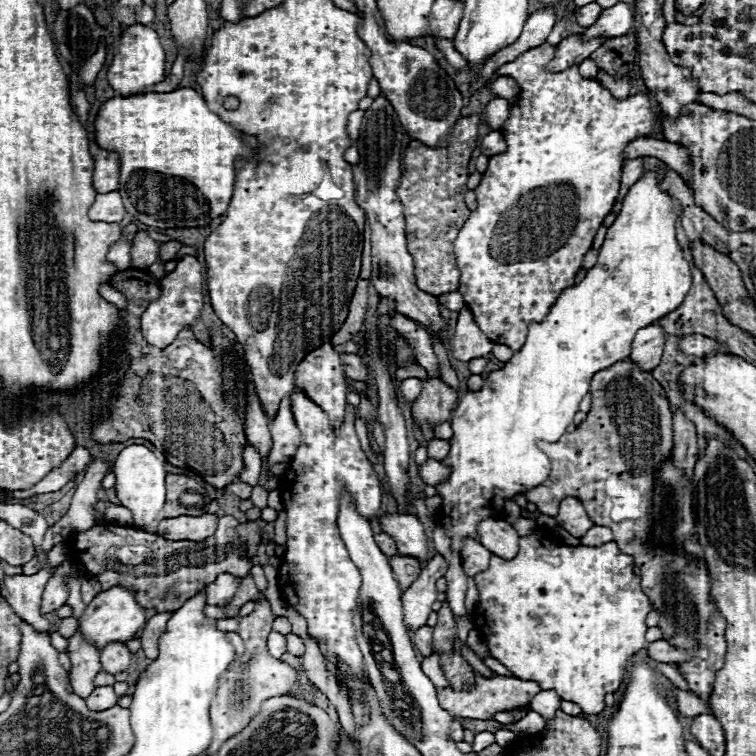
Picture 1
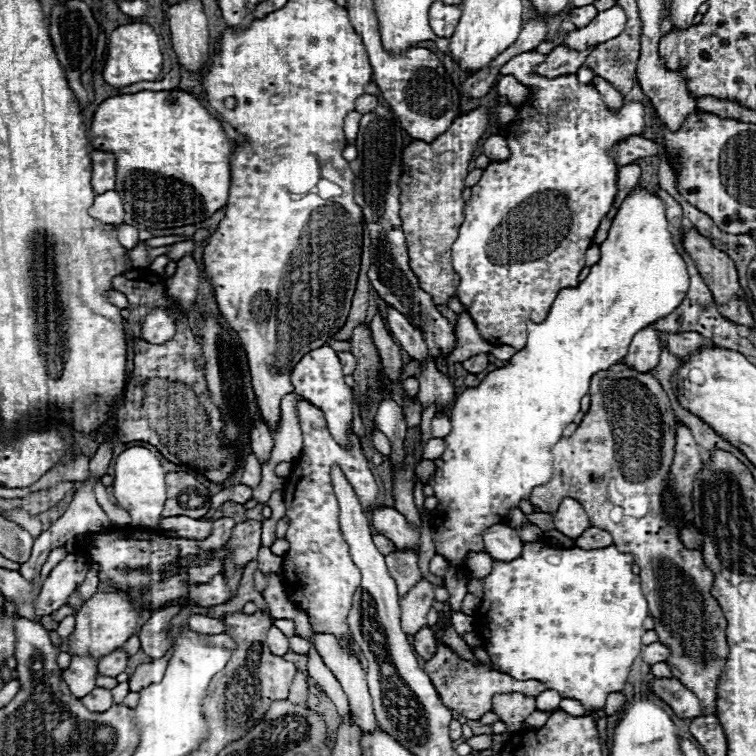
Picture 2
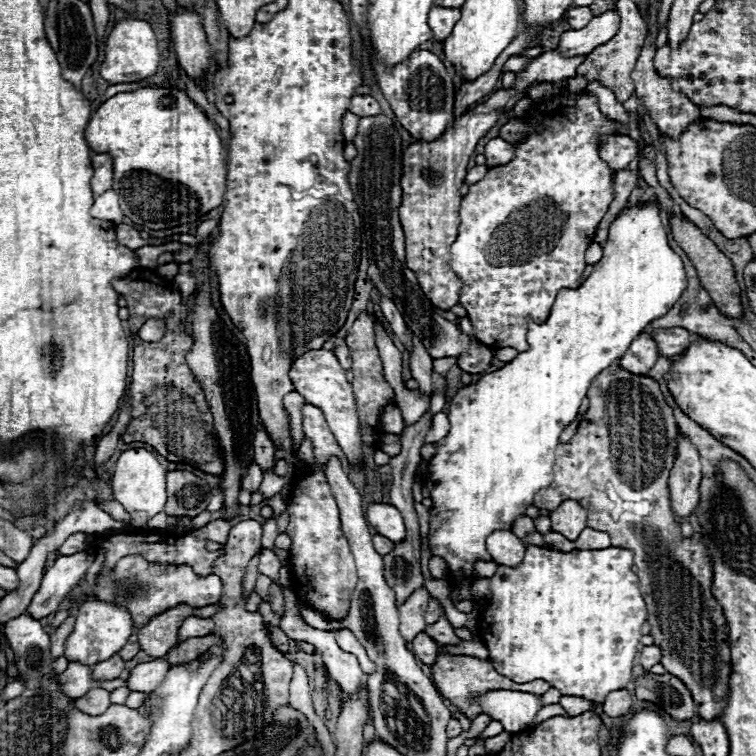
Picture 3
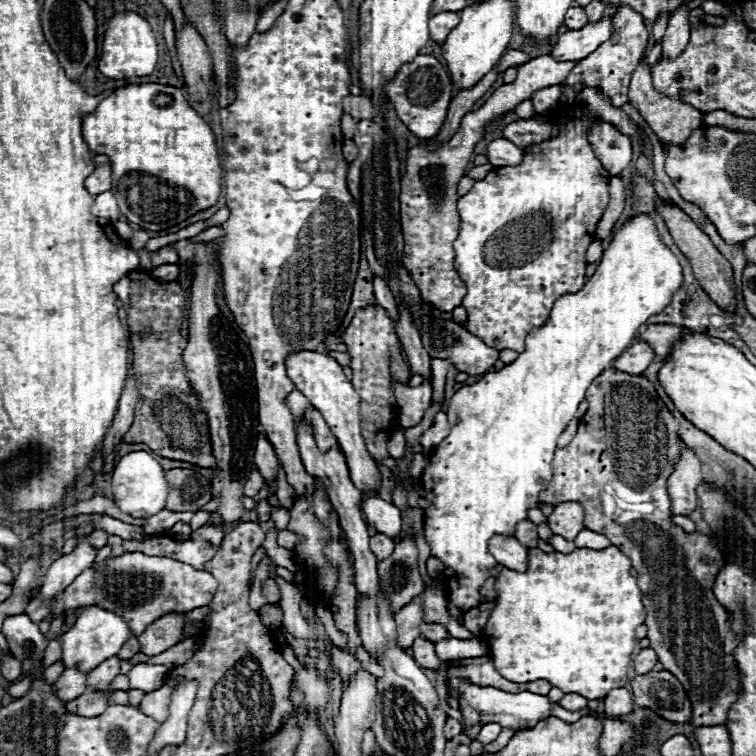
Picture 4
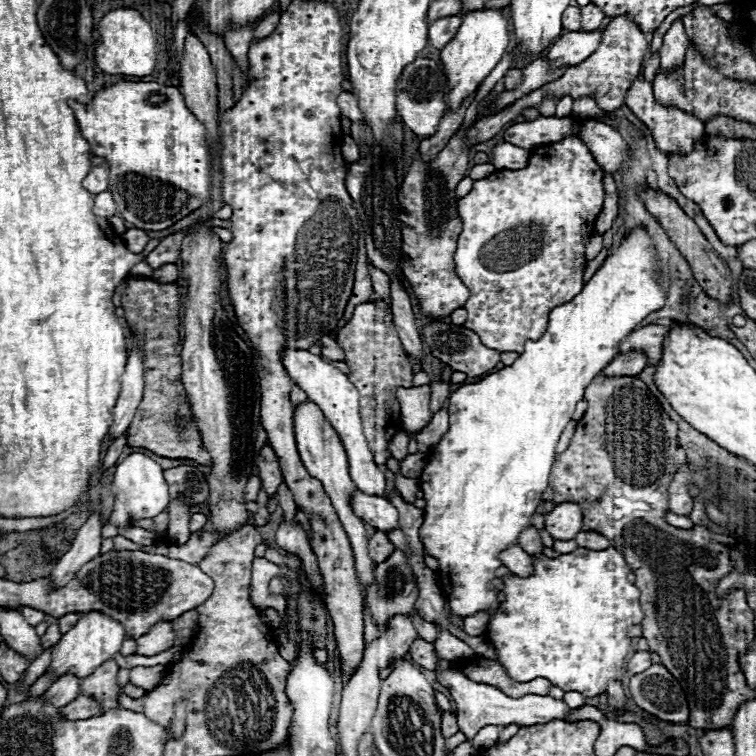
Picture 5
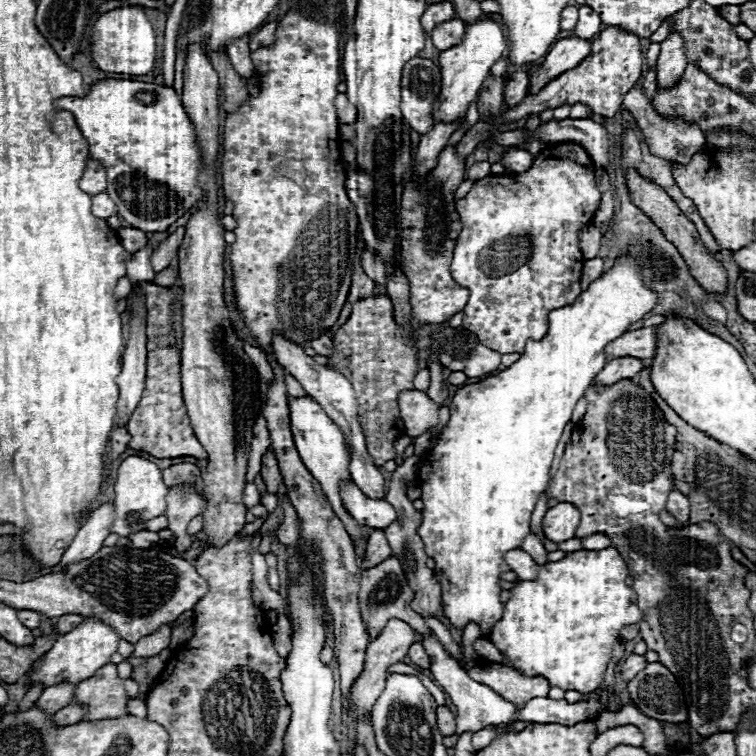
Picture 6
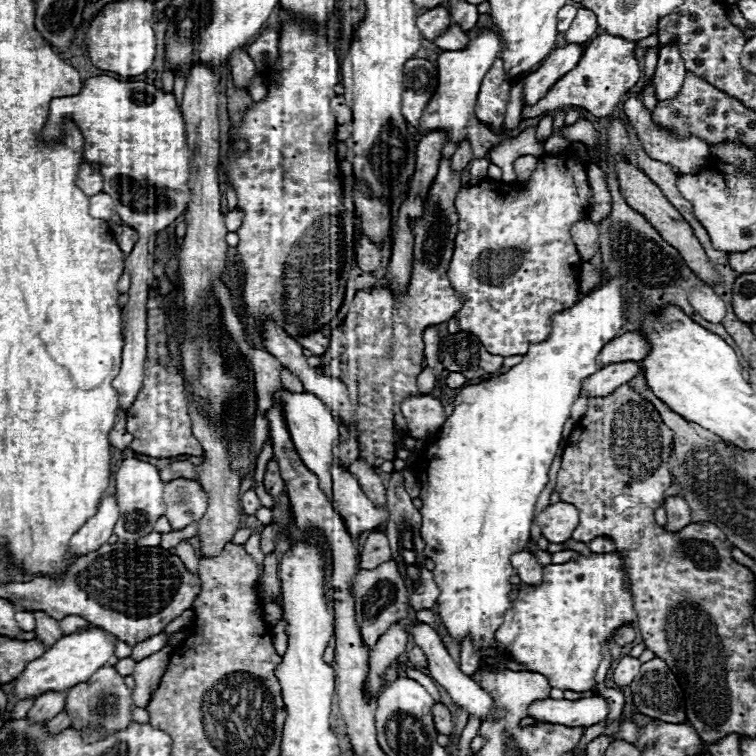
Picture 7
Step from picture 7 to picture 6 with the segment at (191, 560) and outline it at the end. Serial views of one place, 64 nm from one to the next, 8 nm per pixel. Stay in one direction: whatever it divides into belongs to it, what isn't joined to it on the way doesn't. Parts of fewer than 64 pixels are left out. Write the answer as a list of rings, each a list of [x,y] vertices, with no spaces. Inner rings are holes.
[[[176,486],[170,488],[166,496],[166,518],[168,518],[168,530],[174,534],[176,550],[188,550],[190,548],[190,534],[186,532],[190,520],[204,512],[206,500],[194,492],[192,486]]]

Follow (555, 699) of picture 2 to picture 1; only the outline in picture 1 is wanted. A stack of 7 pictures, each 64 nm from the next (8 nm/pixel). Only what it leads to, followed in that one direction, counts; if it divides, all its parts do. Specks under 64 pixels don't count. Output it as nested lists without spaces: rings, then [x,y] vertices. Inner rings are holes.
[[[540,690],[532,700],[530,700],[530,710],[542,714],[546,718],[546,724],[554,718],[554,714],[558,712],[562,698],[558,698],[558,694],[554,690]]]

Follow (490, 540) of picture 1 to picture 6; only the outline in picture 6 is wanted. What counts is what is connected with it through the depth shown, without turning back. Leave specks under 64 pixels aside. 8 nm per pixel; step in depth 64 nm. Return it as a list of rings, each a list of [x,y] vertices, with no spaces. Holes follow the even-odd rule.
[[[520,548],[506,552],[504,560],[510,566],[510,570],[514,570],[518,574],[518,578],[522,578],[522,580],[530,580],[530,578],[538,576],[538,564],[530,558],[530,554],[526,554]]]

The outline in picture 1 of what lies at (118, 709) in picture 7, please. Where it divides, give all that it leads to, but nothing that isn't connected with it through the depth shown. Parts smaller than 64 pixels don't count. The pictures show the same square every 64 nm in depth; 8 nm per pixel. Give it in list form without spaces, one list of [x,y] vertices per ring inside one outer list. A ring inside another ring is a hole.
[[[110,642],[102,648],[100,654],[100,662],[102,662],[102,670],[116,674],[116,672],[124,672],[130,666],[130,650],[124,642]]]

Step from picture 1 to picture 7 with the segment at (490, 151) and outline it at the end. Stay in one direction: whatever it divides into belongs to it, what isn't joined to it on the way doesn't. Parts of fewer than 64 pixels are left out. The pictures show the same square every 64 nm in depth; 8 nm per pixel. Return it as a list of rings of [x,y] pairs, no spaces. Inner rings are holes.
[[[530,154],[518,156],[518,158],[514,160],[514,170],[516,170],[516,174],[518,174],[518,182],[526,182],[526,178],[530,178],[530,174],[534,172],[536,162],[538,162],[538,158],[536,158],[536,156],[530,156]]]

